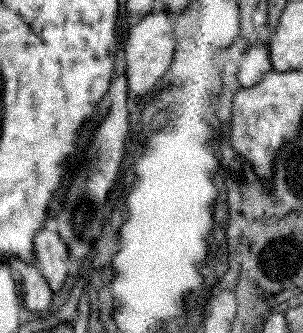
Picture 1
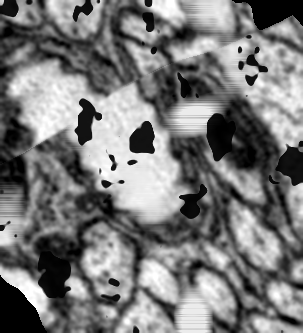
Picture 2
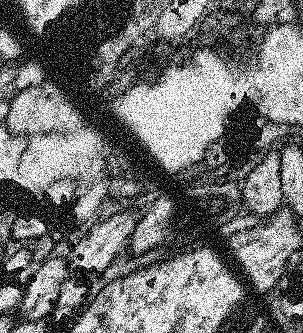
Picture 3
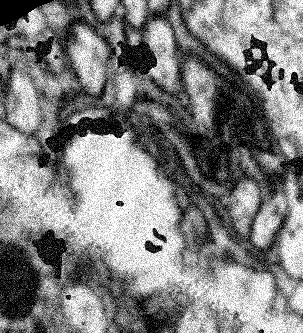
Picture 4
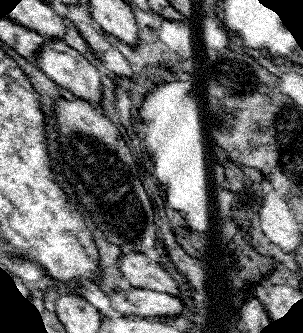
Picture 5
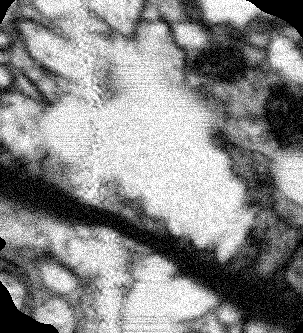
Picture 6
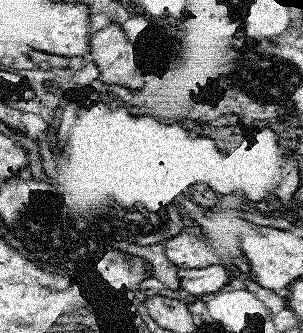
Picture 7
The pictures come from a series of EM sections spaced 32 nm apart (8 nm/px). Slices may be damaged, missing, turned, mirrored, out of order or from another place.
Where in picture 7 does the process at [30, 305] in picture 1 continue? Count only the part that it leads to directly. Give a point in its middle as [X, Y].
[196, 281]

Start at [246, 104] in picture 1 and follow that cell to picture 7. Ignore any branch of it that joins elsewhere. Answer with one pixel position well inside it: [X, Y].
[121, 62]

